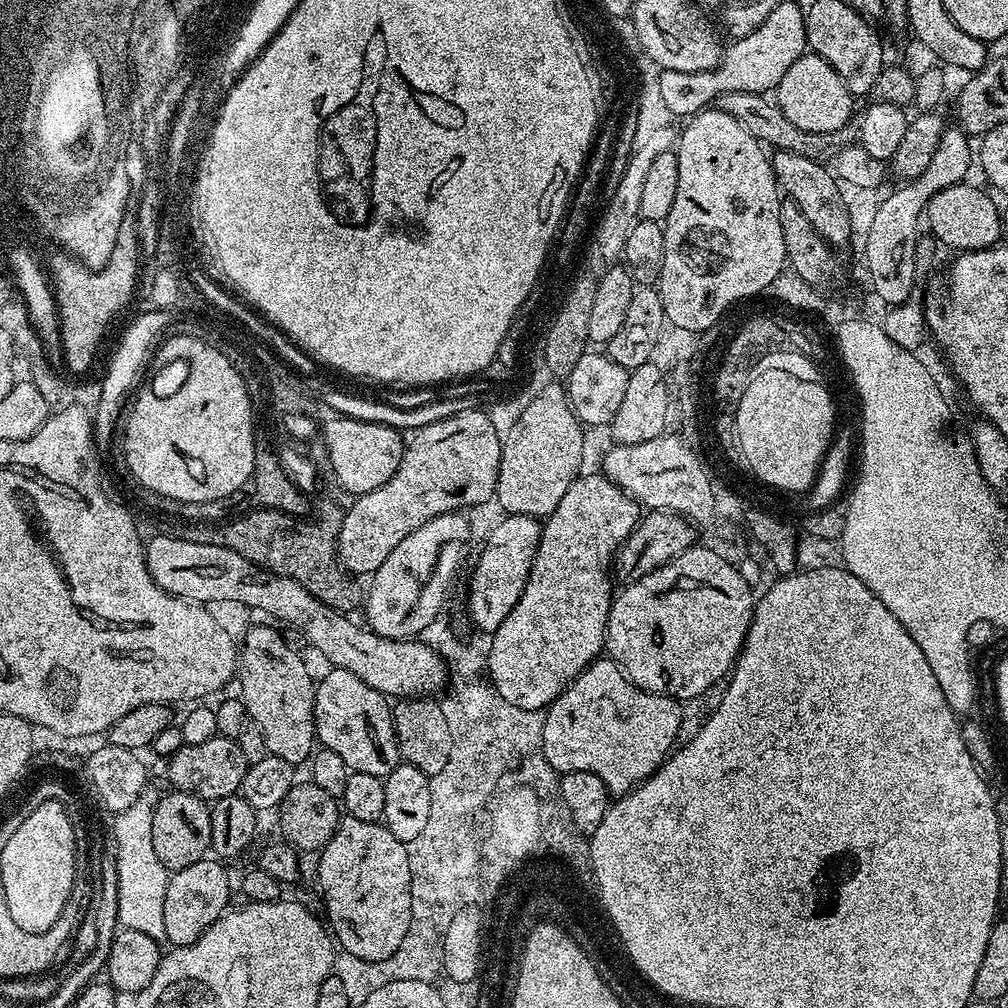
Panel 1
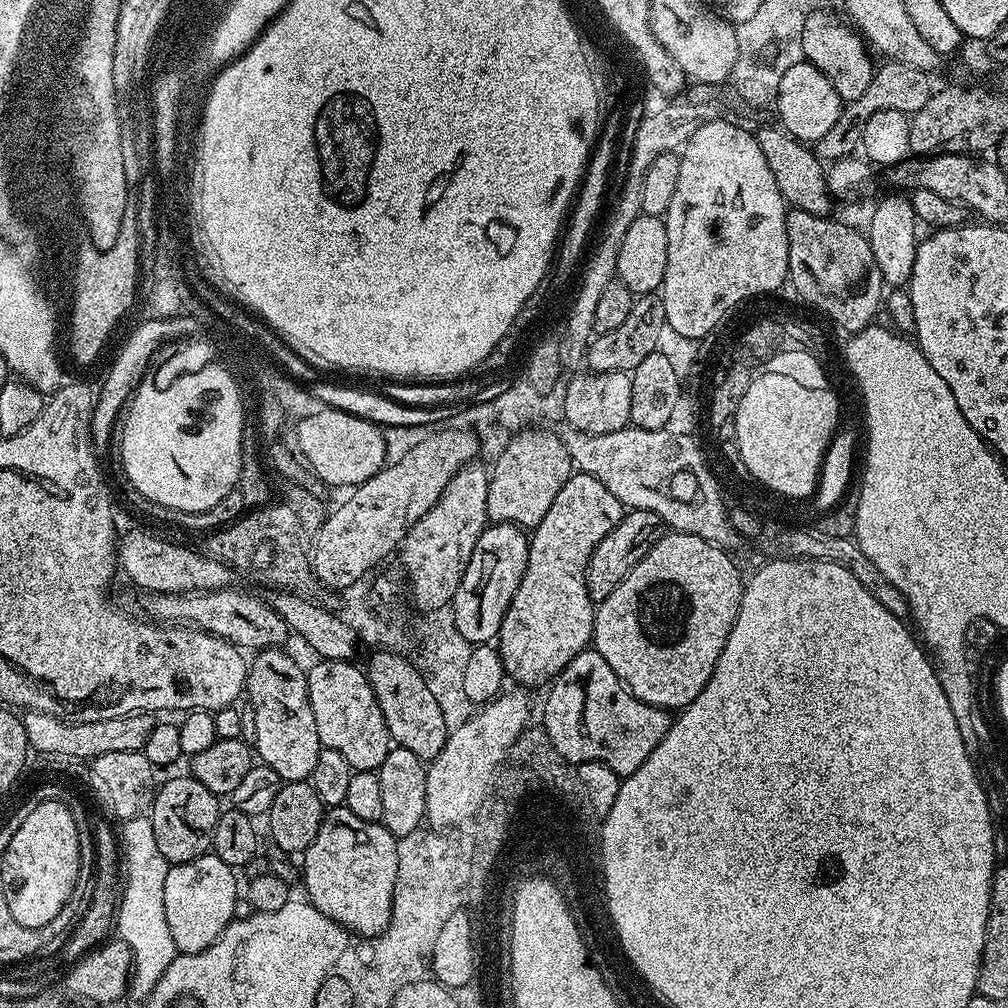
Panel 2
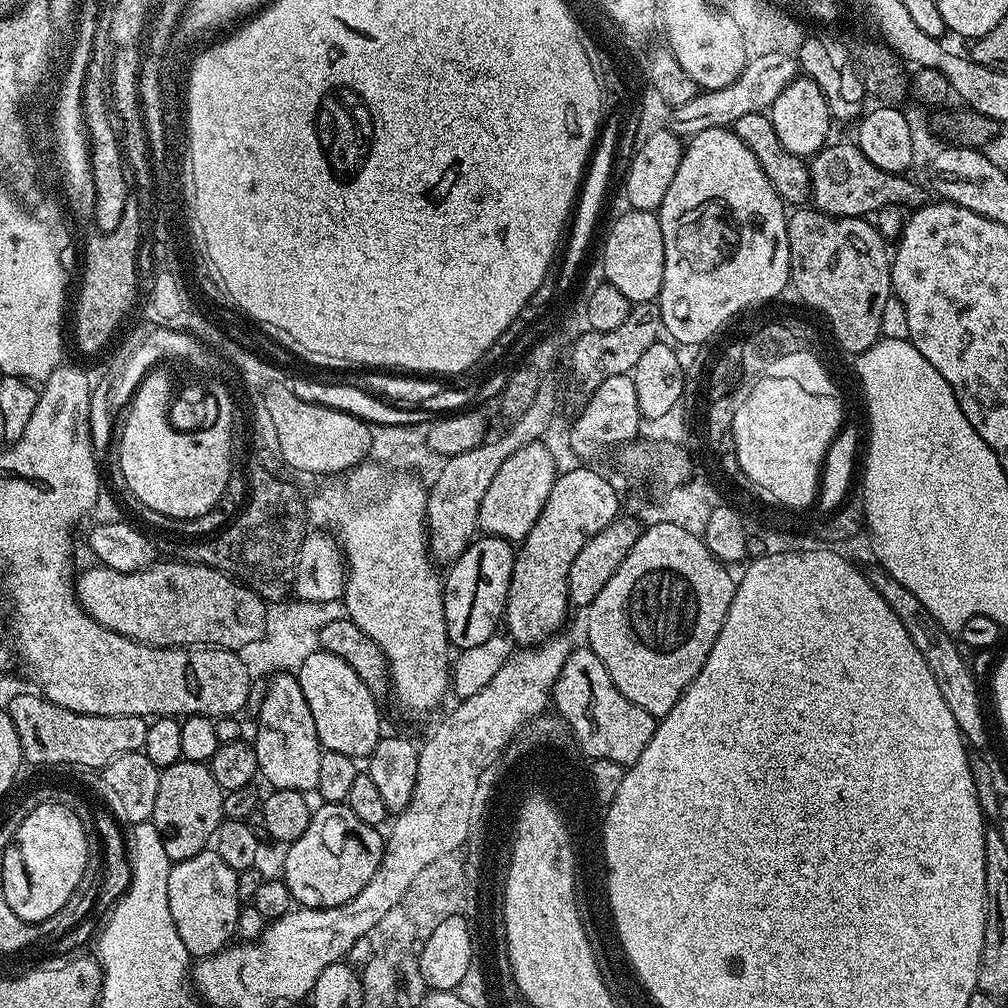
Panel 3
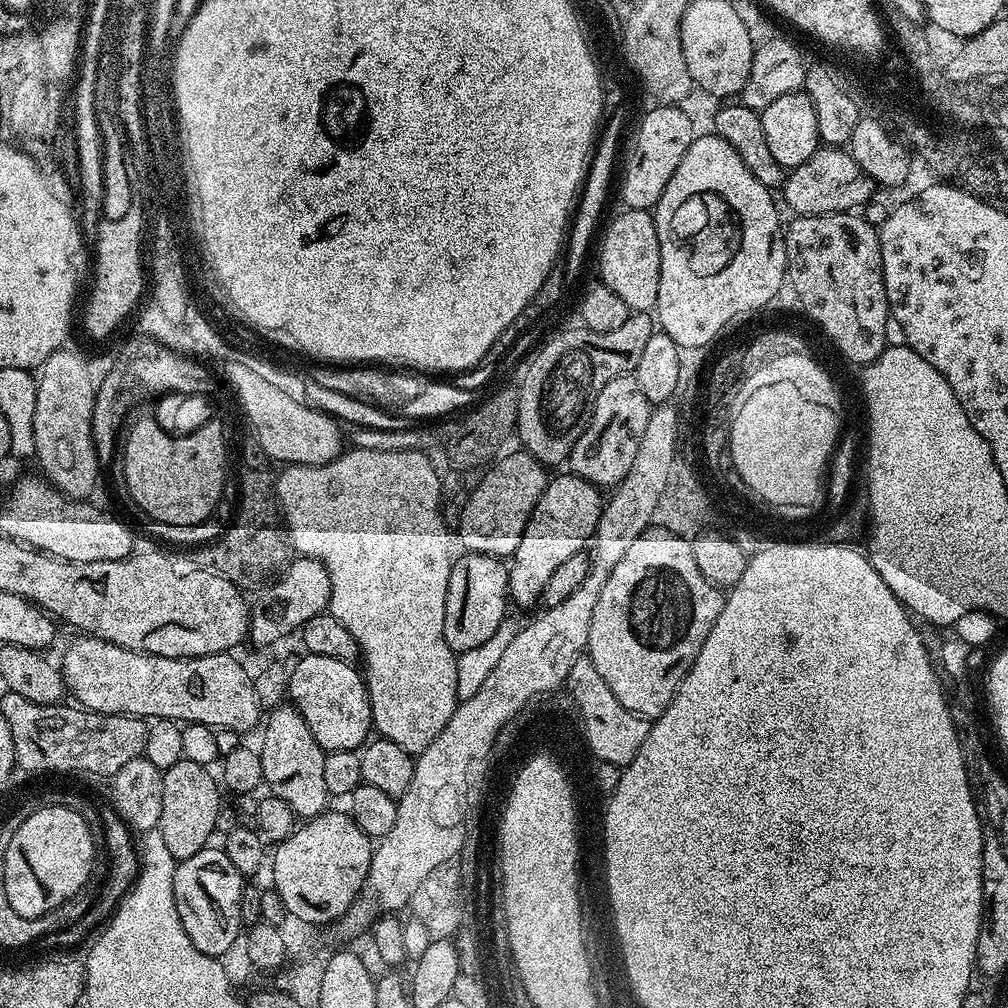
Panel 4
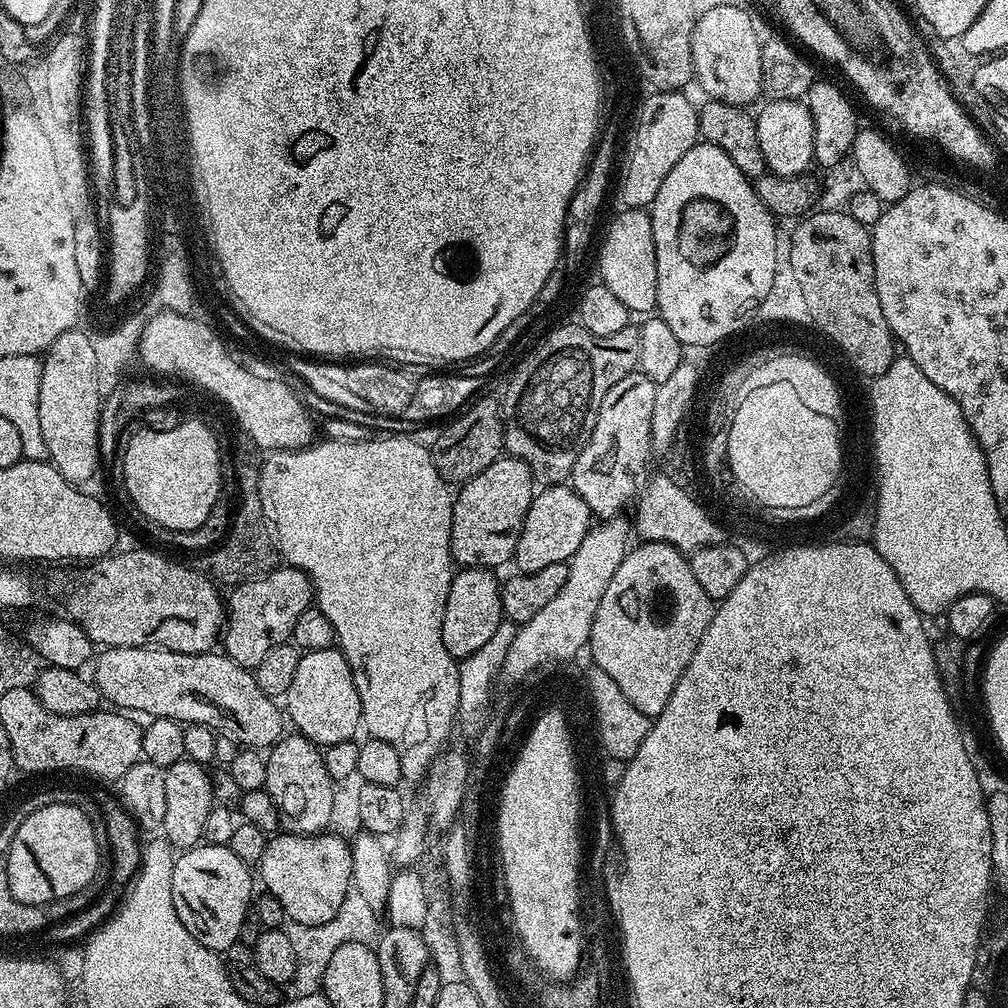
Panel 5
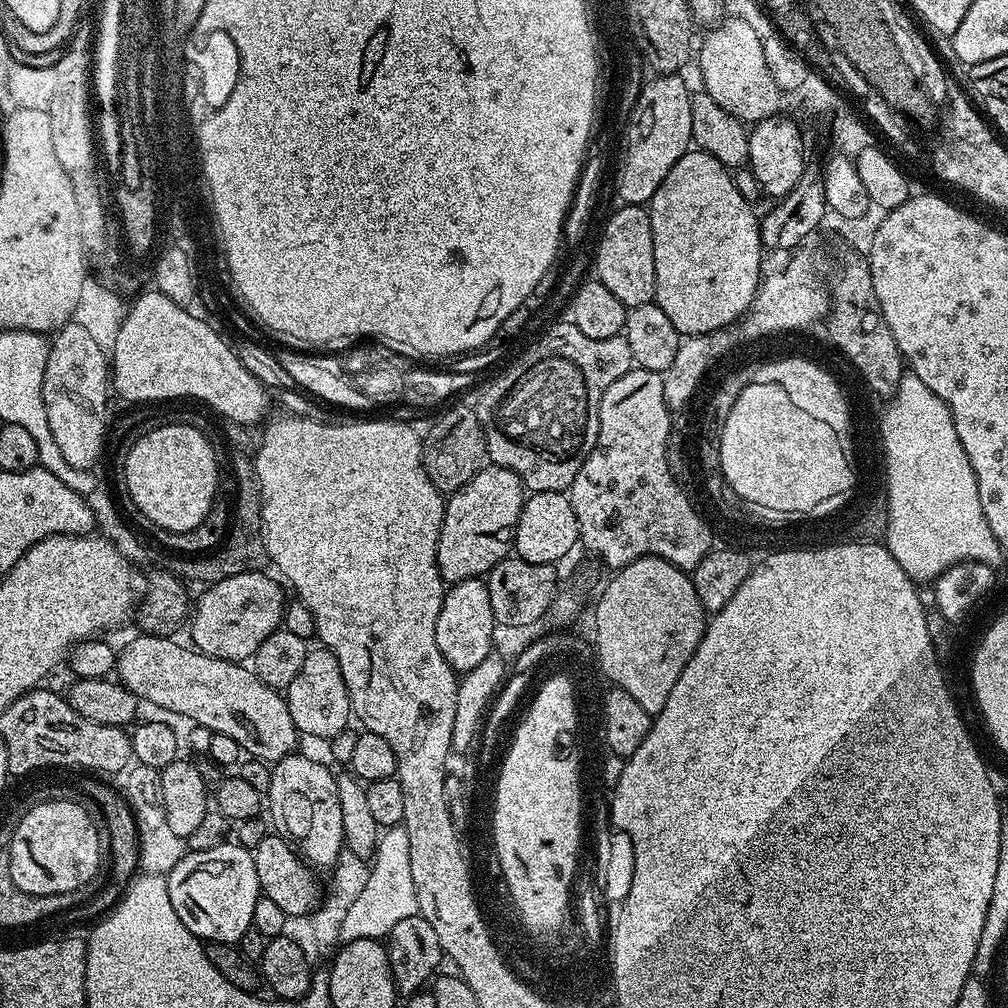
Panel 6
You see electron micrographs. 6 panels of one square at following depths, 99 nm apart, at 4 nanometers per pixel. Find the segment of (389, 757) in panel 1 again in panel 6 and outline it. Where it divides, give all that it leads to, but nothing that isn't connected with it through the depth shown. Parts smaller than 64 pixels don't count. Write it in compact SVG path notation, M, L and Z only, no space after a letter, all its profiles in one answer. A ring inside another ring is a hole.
M323 646L317 649L317 652L316 649L309 651L306 662L302 662L302 670L294 674L294 682L290 682L286 689L286 699L297 733L331 738L349 727L348 720L353 719L352 703L338 666L338 658Z

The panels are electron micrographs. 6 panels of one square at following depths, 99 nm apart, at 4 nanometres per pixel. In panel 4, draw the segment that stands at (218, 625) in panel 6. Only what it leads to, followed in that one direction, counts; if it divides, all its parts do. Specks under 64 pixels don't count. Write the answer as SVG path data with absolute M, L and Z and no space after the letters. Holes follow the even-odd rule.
M297 555L267 586L259 589L260 597L250 604L248 636L256 644L274 644L283 636L304 627L310 618L328 612L330 578L326 566L315 556Z

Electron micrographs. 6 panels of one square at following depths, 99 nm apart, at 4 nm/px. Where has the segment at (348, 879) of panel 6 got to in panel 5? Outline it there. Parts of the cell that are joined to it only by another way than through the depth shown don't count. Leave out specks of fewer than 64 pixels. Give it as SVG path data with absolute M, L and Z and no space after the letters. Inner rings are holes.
M355 892L348 894L335 917L329 922L306 924L287 919L282 930L289 939L290 946L294 949L296 964L292 986L295 993L302 996L315 995L321 989L331 955L338 950L338 946L342 946L348 941L373 945L379 939L378 919L380 919L379 915L368 907L362 896Z

